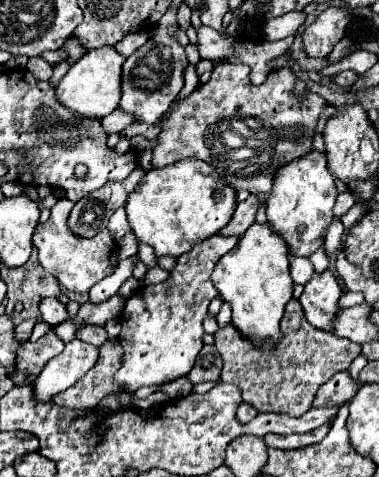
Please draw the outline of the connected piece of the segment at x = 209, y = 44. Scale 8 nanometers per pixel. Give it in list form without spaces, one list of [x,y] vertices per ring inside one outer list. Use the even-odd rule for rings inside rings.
[[[200,27],[198,31],[198,51],[202,59],[212,63],[244,63],[250,71],[250,81],[254,85],[262,85],[270,73],[270,61],[284,55],[294,37],[286,37],[282,41],[244,41],[244,39],[228,39],[216,29]]]

